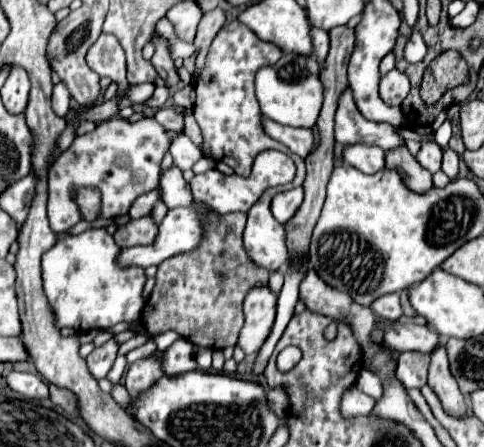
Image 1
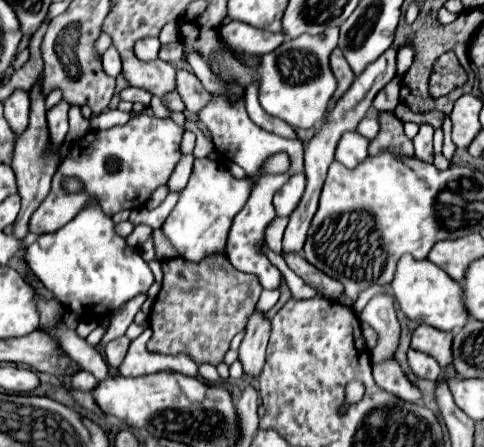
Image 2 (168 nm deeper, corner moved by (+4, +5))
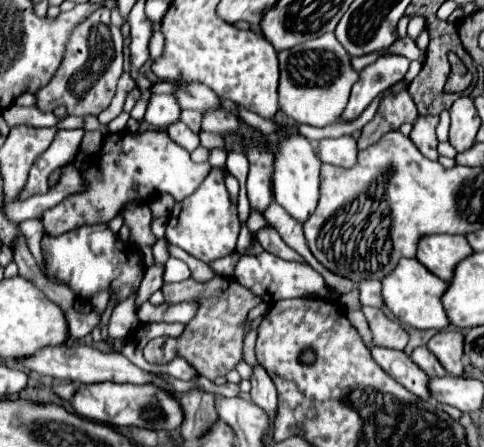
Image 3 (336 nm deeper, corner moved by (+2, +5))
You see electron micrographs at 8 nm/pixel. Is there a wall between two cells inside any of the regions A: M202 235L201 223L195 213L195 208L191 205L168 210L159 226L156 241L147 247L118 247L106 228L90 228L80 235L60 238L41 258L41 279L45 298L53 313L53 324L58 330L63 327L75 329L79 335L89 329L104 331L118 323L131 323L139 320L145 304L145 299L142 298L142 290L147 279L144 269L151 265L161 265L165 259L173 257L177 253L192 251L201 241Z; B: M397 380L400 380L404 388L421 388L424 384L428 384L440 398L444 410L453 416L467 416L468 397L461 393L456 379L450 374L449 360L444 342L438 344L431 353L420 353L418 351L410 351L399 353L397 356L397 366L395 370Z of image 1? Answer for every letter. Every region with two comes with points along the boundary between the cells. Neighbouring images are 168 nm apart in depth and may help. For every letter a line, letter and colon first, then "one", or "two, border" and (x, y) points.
A: two, border (121, 248), (115, 259), (116, 265), (119, 268), (140, 267), (143, 269)
B: two, border (429, 354), (426, 371), (427, 383)

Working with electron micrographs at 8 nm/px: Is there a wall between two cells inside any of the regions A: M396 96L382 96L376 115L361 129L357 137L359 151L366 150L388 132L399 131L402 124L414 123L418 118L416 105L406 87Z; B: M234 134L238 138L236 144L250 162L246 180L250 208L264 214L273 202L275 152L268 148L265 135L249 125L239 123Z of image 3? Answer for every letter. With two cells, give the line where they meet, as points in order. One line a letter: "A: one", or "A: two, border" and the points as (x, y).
A: one
B: one

